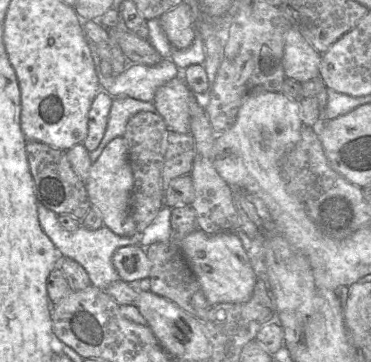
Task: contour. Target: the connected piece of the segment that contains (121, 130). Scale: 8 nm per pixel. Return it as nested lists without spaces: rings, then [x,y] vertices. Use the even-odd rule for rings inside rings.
[[[112,97],[112,105],[105,134],[99,146],[90,152],[90,159],[95,162],[106,145],[116,137],[125,133],[128,121],[139,112],[156,112],[153,102],[145,102],[131,97]]]

